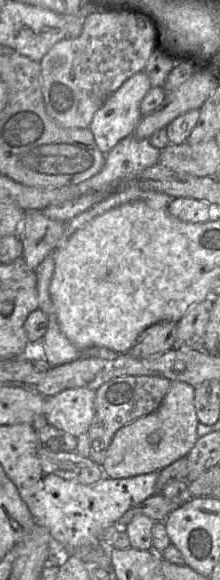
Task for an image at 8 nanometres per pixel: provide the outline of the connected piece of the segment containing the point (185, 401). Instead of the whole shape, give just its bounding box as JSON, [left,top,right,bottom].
[101,381,199,479]

